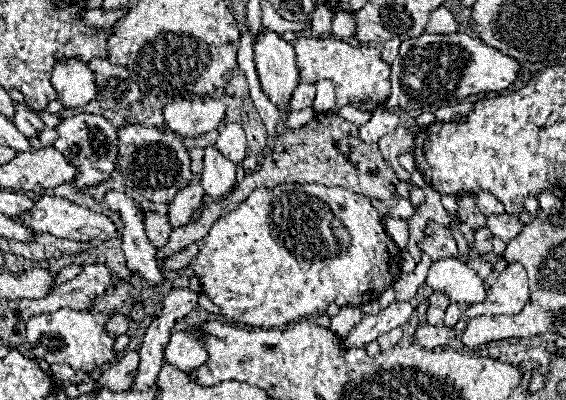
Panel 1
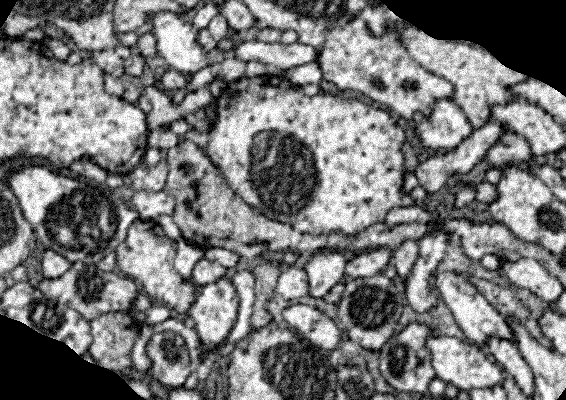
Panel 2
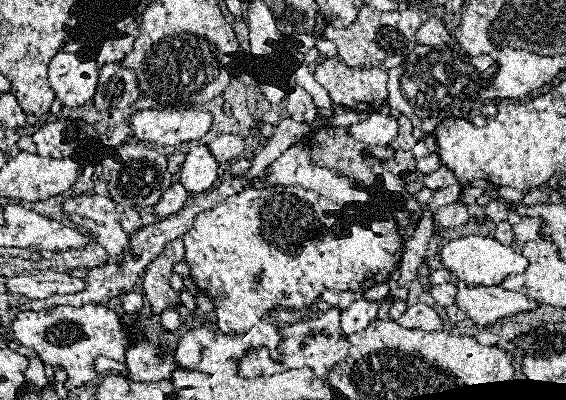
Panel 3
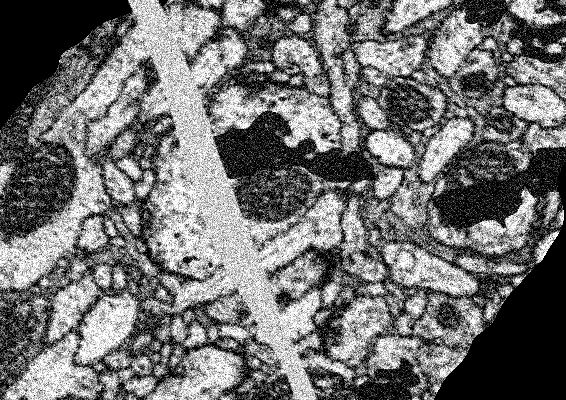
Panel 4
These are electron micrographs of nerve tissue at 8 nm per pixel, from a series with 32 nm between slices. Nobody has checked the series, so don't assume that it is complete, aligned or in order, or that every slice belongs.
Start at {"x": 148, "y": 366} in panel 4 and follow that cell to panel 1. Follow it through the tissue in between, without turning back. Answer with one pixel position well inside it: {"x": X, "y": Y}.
{"x": 484, "y": 240}

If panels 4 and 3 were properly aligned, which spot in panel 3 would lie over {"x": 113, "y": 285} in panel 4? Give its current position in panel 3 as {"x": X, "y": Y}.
{"x": 447, "y": 278}

